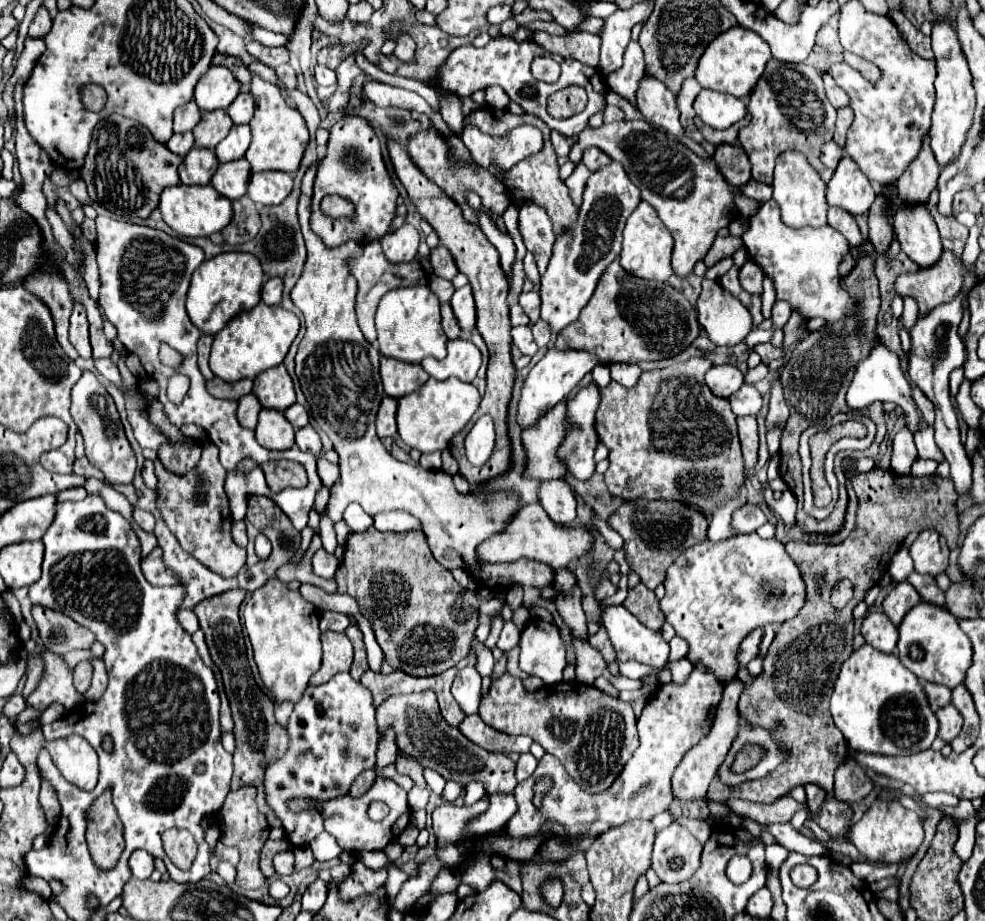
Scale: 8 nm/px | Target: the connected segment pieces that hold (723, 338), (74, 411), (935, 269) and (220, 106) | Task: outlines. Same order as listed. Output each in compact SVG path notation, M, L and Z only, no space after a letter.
M703 280L703 290L697 300L699 324L717 346L735 346L745 340L753 328L749 310L717 280Z
M83 370L79 382L71 390L71 416L85 440L85 454L89 462L105 474L105 480L109 484L129 484L135 474L135 454L125 436L113 398L107 394L97 376L89 370Z
M943 250L943 258L939 258L935 266L927 266L927 270L901 274L895 280L895 292L899 292L903 298L915 298L919 314L927 314L927 310L951 302L959 294L963 278L965 266L961 256Z
M211 66L195 86L195 102L201 110L225 110L239 94L241 84L229 68Z

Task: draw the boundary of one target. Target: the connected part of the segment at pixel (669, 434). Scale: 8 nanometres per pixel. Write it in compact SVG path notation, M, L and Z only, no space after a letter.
M691 358L687 362L679 362L673 364L669 368L663 370L649 370L643 372L637 386L635 388L625 388L617 382L611 382L607 388L599 388L601 390L601 402L595 414L595 432L599 436L599 442L603 442L609 450L609 468L605 472L605 484L609 488L609 492L613 496L621 496L623 500L635 500L635 498L647 498L647 500L677 500L677 502L687 502L689 506L699 508L699 512L703 512L707 518L711 516L713 510L717 510L721 504L725 504L729 498L733 498L739 488L745 482L745 464L743 464L743 456L741 456L741 446L739 446L739 436L737 436L737 424L735 424L735 414L729 406L729 400L723 400L719 396L715 396L707 384L705 384L705 374L707 370L713 366L711 360L707 358Z

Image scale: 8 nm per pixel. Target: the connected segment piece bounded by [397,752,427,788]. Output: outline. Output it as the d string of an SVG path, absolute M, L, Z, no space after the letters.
M399 752L397 772L399 774L407 774L415 782L415 786L419 786L419 788L425 788L427 786L425 784L425 778L423 778L423 764L417 758L413 758L413 756L407 756L407 754Z

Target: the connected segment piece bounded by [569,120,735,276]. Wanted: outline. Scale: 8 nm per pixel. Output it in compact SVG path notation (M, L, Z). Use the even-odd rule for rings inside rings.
M623 120L615 124L603 124L599 128L587 126L579 134L569 154L569 160L575 166L581 162L581 152L587 146L599 146L609 158L625 166L631 182L641 190L641 198L657 210L659 218L669 228L675 240L673 260L671 260L673 272L687 276L695 268L695 264L705 258L719 228L729 226L735 214L733 186L727 184L727 180L717 170L715 162L699 158L683 144L671 140L669 136L665 136L663 132L655 130L645 122ZM685 184L693 186L687 198L679 200L673 196L663 196L663 194L671 194L671 186L685 186Z

